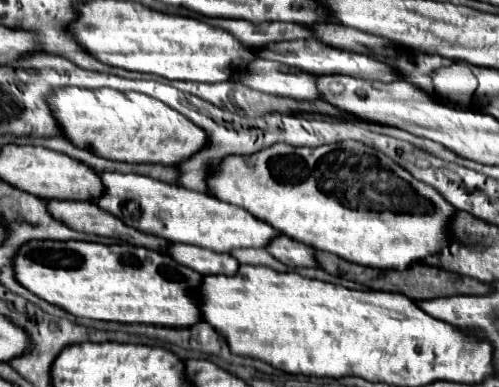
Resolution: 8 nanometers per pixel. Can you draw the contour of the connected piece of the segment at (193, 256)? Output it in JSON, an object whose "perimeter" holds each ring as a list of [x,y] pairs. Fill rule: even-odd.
{"perimeter":[[[173,243],[171,249],[167,249],[167,255],[171,255],[177,263],[191,267],[203,275],[233,275],[239,269],[239,261],[233,255],[213,253],[211,249],[201,249],[195,245]]]}

